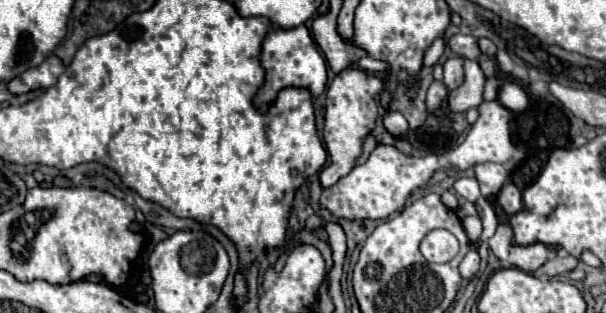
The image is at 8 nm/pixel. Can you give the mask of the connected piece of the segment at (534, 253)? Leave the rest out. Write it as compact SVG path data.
M509 225L497 227L495 235L489 239L491 251L501 259L503 265L519 267L523 271L535 271L539 269L549 253L543 243L533 243L533 245L515 245L513 243L513 231Z

